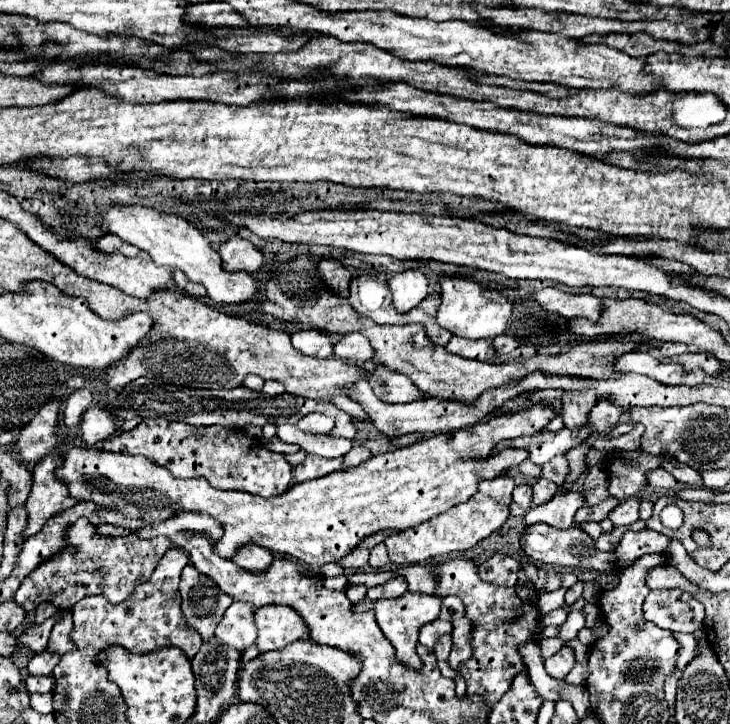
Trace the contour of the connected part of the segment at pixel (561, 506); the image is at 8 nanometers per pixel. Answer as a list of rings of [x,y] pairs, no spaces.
[[[566,491],[566,493],[558,493],[552,501],[532,507],[526,517],[524,523],[532,525],[532,523],[546,523],[558,529],[570,529],[574,523],[574,515],[576,511],[586,503],[584,495],[578,491]]]

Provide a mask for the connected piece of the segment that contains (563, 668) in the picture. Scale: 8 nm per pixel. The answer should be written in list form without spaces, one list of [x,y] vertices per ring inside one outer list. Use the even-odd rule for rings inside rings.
[[[562,647],[556,655],[552,655],[544,661],[548,675],[554,679],[564,679],[570,673],[570,669],[574,667],[574,663],[576,663],[574,651],[570,647]]]

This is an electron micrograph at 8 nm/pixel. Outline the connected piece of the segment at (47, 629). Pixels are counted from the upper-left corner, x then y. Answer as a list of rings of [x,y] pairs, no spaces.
[[[58,611],[58,615],[54,615],[54,617],[48,619],[46,623],[42,623],[42,625],[34,625],[30,631],[26,631],[26,633],[18,639],[18,643],[24,645],[24,647],[28,647],[28,649],[34,651],[34,653],[44,651],[44,649],[48,647],[48,639],[50,639],[52,627],[56,625],[56,619],[60,621],[60,615],[64,615],[64,613],[66,613],[66,611]]]

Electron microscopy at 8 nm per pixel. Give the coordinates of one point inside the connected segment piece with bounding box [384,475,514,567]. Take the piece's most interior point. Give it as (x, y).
(461, 527)

